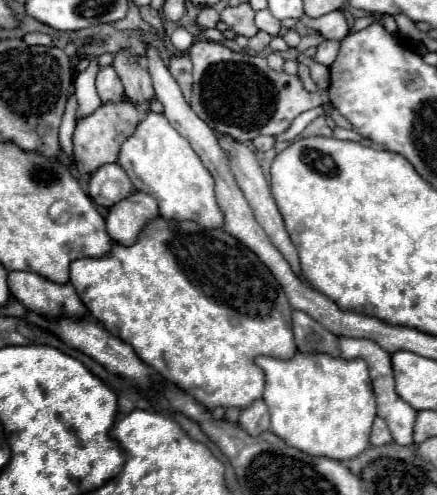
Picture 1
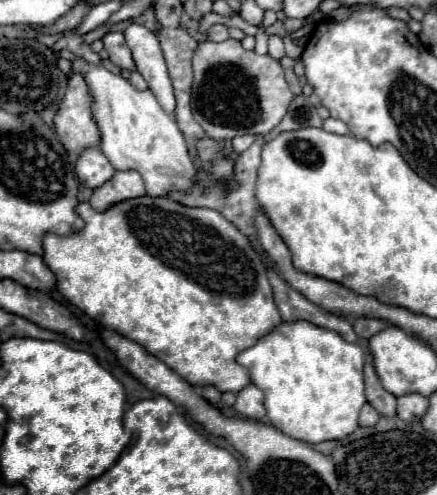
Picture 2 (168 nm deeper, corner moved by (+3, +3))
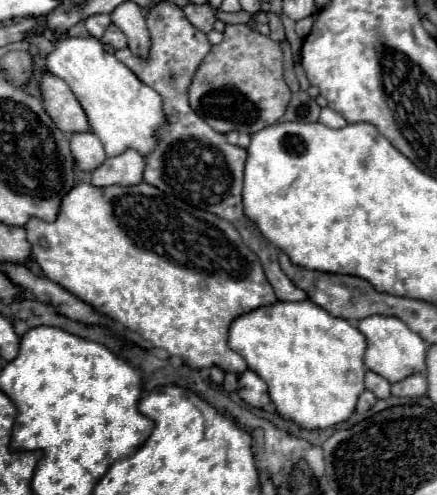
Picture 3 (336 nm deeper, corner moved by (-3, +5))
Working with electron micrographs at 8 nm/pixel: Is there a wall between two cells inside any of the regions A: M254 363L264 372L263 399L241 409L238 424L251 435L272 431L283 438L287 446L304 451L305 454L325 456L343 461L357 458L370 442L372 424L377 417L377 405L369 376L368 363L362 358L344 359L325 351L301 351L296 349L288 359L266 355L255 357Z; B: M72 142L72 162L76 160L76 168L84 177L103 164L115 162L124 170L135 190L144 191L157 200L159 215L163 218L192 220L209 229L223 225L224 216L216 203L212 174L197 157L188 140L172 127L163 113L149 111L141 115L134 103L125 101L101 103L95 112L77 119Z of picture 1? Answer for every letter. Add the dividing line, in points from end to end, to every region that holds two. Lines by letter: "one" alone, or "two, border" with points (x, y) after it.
A: two, border (263, 398), (270, 418), (269, 430)
B: two, border (142, 115), (132, 132), (120, 144), (116, 155), (117, 162)

